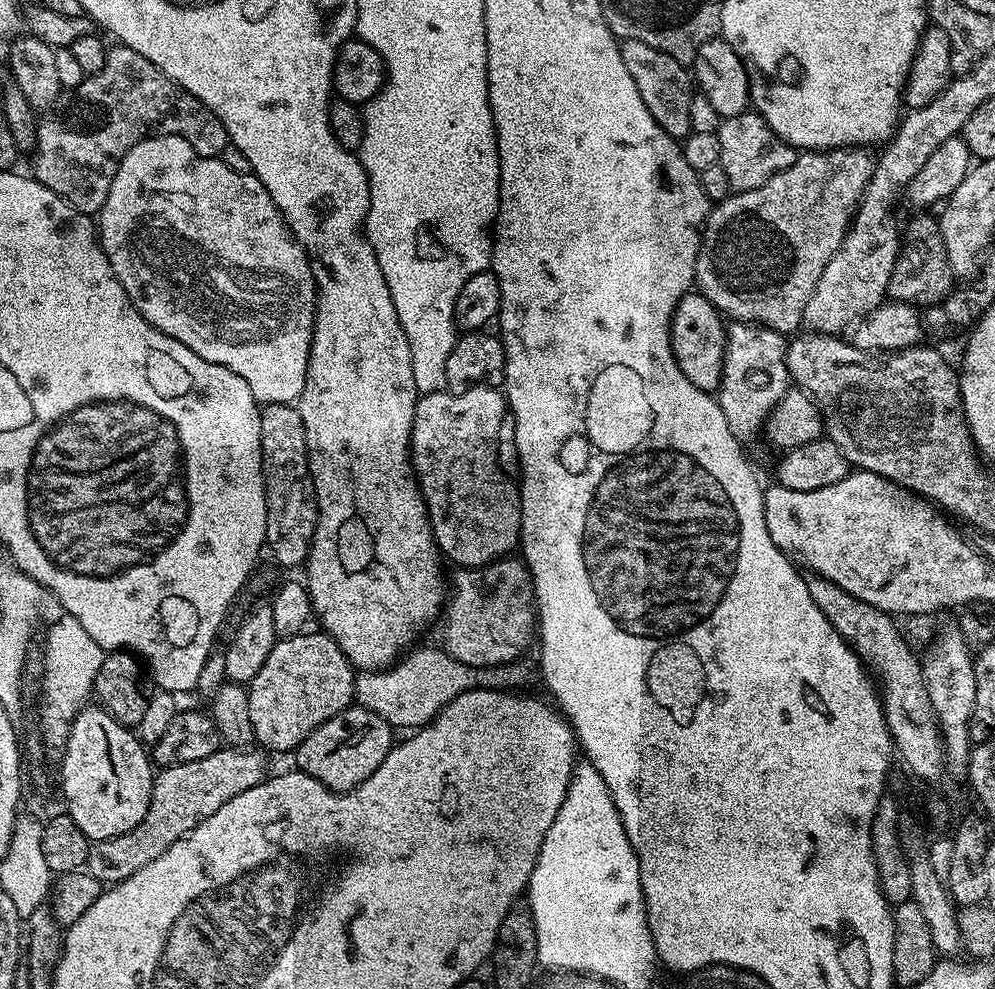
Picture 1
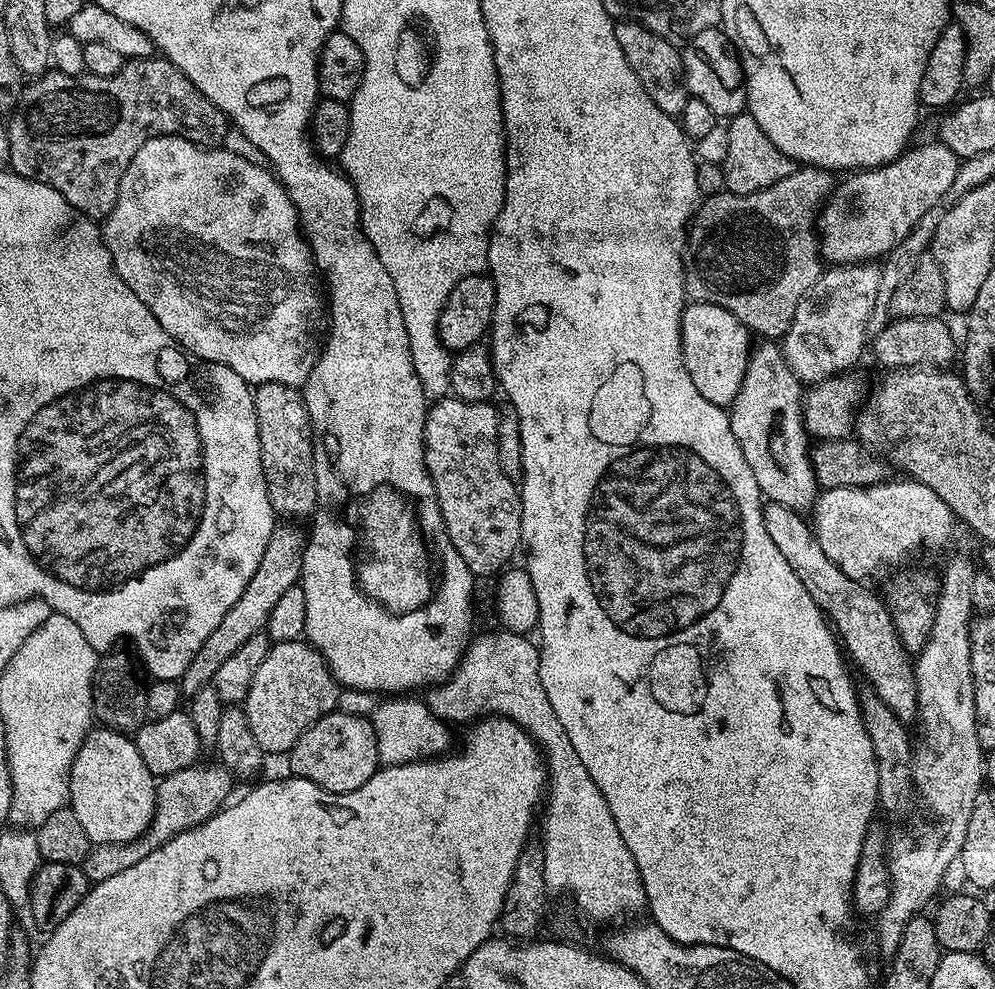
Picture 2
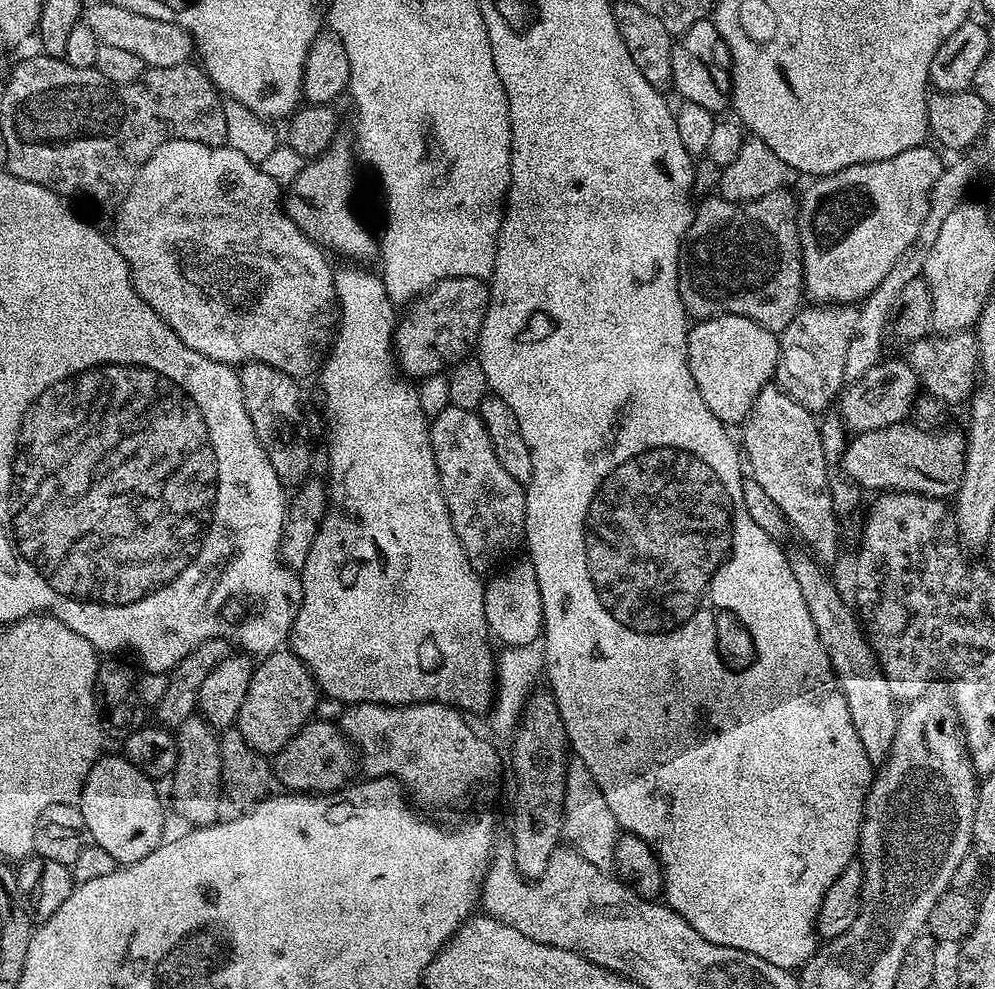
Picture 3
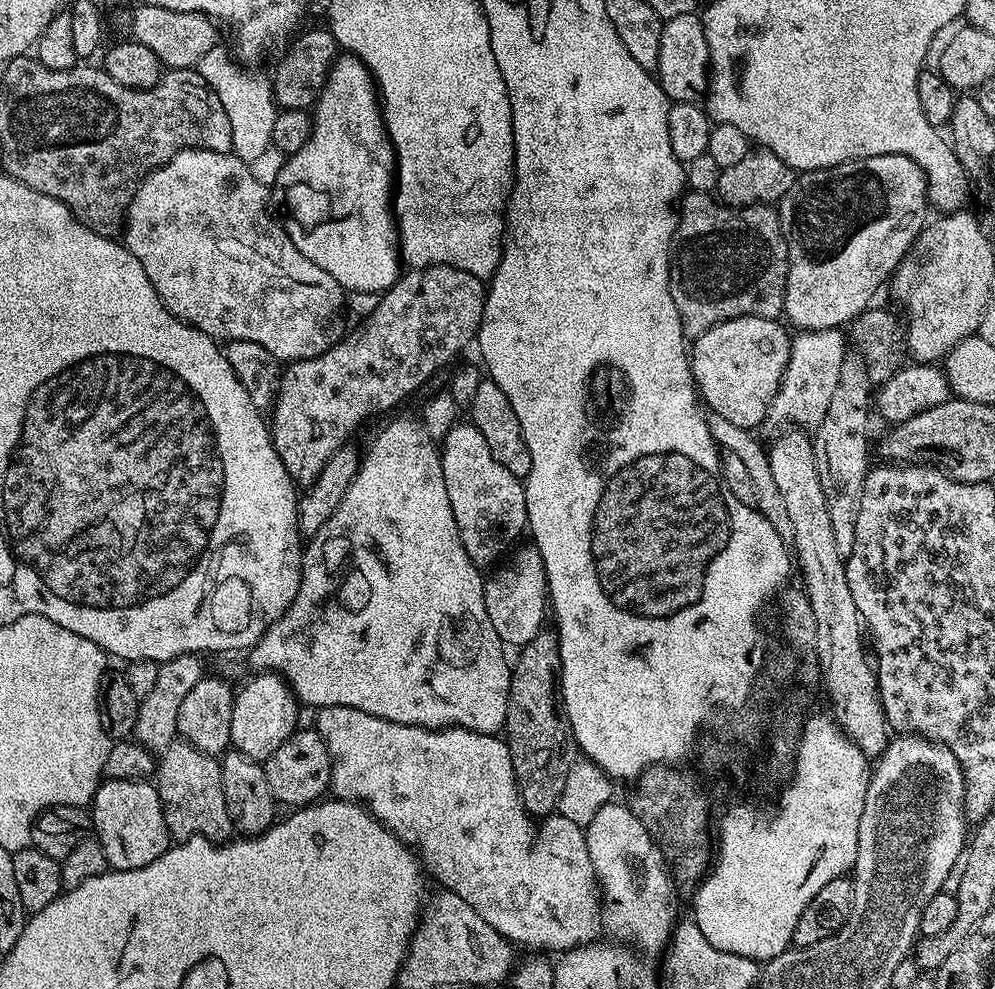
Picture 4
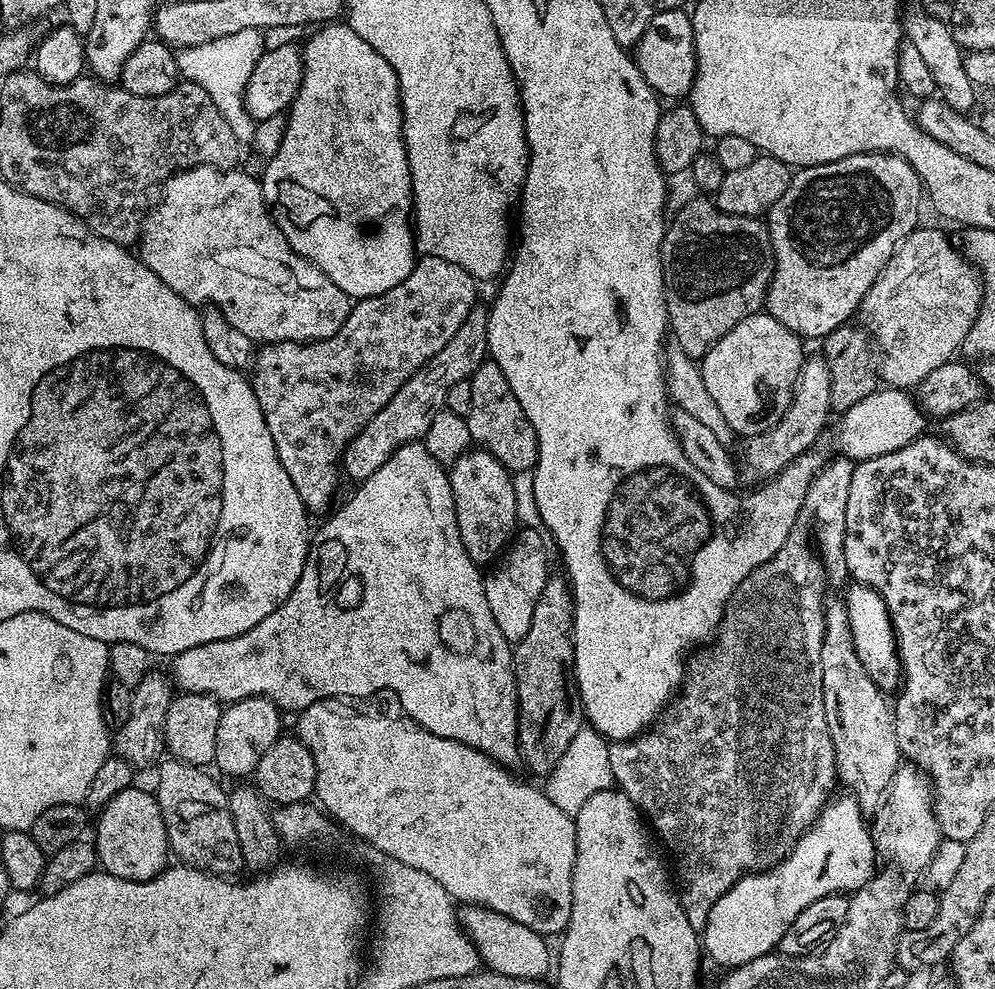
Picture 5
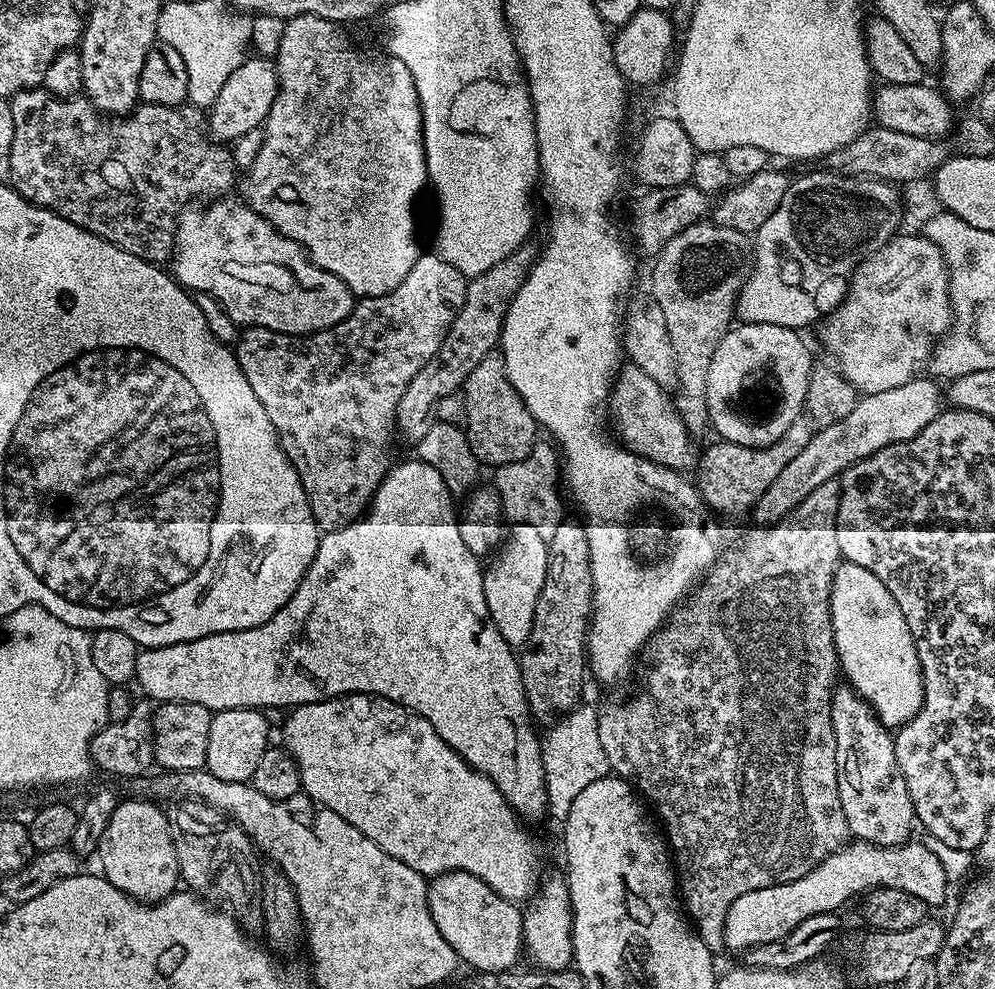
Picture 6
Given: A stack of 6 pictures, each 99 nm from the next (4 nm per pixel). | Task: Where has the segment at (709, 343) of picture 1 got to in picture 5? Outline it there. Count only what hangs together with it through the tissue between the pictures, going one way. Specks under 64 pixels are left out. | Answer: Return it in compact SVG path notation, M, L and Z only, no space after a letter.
M761 310L750 318L742 318L699 361L706 391L737 437L757 436L782 418L806 359L806 351L800 344L803 344L801 337Z

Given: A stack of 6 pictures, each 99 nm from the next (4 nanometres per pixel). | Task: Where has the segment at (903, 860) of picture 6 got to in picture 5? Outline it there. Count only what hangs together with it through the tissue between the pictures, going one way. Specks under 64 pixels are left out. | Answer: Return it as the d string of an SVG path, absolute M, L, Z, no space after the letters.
M850 794L837 795L835 799L824 805L812 827L800 837L792 846L792 851L778 864L751 874L741 876L740 881L714 906L708 915L708 921L702 933L702 948L716 964L721 964L724 970L731 970L750 962L759 956L773 951L779 945L782 934L818 898L826 898L837 894L851 894L857 892L878 867L876 847L872 842L872 833L856 800Z

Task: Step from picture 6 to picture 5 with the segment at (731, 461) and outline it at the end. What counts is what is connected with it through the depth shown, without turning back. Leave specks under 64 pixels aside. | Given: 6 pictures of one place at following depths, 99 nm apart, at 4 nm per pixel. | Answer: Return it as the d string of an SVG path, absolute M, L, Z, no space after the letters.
M809 355L801 366L788 408L782 414L782 418L765 432L747 437L745 444L748 445L744 448L744 460L754 475L768 476L764 478L775 477L790 461L813 447L817 443L816 439L823 434L824 427L828 424L828 412L833 411L830 398L830 370L827 360L816 356Z

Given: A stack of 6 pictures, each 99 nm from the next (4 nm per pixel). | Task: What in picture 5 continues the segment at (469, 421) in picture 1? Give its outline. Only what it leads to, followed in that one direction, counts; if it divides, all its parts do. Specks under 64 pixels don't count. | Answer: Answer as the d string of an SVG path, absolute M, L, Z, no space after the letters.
M469 450L462 453L450 466L448 481L450 482L450 490L454 494L458 534L462 538L462 546L466 546L466 554L470 554L470 558L477 566L491 565L508 547L518 528L513 473L503 468L489 452Z

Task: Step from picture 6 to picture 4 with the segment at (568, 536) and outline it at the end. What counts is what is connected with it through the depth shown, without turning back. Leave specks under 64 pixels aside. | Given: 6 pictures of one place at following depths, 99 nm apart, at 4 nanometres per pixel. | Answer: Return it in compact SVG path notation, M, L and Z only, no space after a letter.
M540 631L519 652L520 657L517 660L515 657L512 668L508 713L503 731L506 733L510 762L514 766L514 778L524 811L533 818L543 818L556 812L558 798L562 798L562 786L566 786L566 774L578 759L578 749L564 712L564 698L560 695L562 658L560 640L555 631Z

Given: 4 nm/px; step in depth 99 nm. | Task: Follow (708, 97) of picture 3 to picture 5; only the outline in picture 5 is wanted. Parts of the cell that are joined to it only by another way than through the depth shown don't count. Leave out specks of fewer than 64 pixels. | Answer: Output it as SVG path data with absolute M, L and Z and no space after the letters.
M661 8L653 11L650 26L646 26L646 34L642 34L642 38L636 43L634 59L642 78L646 78L646 82L656 91L657 96L687 97L692 90L692 79L696 77L696 47L691 15L684 8Z

